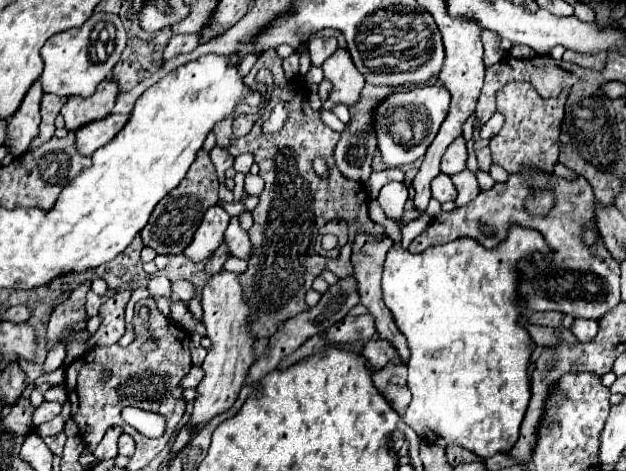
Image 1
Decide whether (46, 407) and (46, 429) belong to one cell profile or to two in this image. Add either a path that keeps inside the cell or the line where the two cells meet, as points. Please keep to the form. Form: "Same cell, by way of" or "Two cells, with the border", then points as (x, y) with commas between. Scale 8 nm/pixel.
Two cells, with the border (35, 428), (45, 422), (51, 421), (57, 415), (59, 415), (62, 410), (62, 404)

